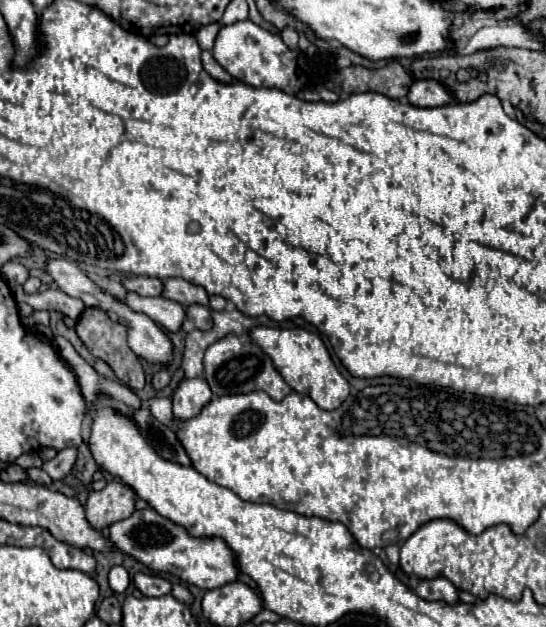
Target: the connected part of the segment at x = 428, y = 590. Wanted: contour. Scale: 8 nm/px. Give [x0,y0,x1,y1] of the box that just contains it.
[414,578,458,604]

